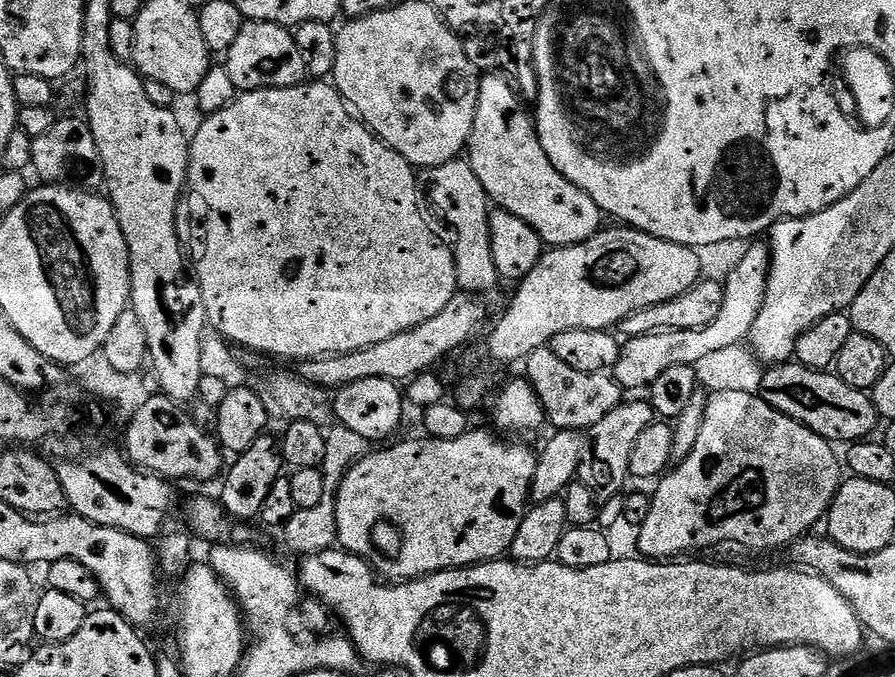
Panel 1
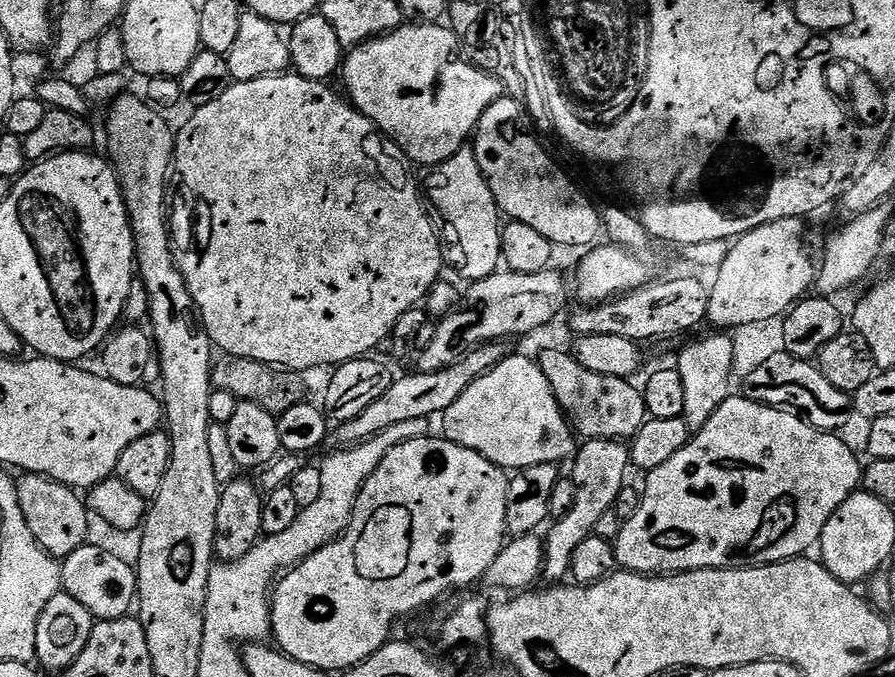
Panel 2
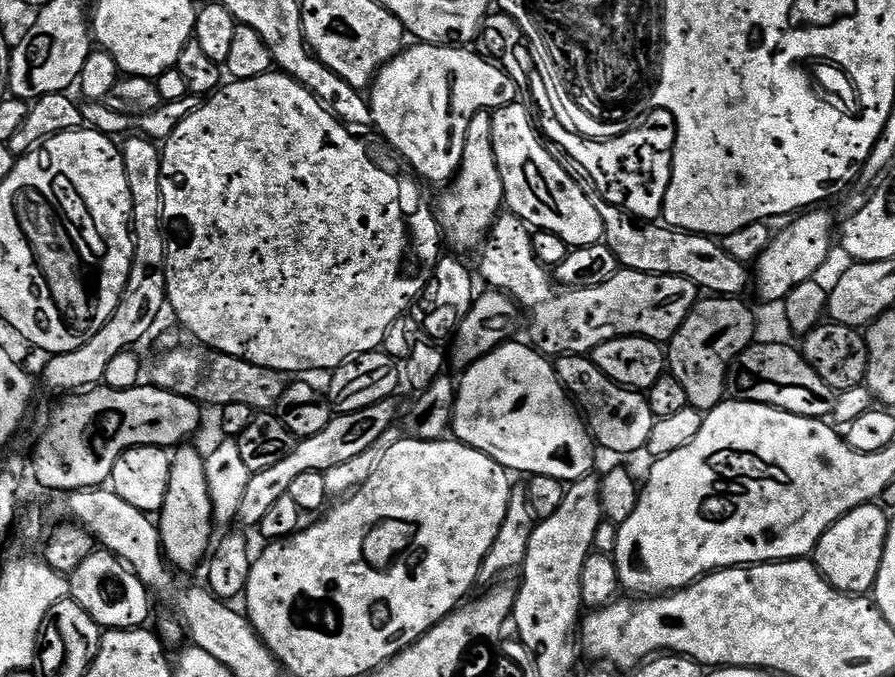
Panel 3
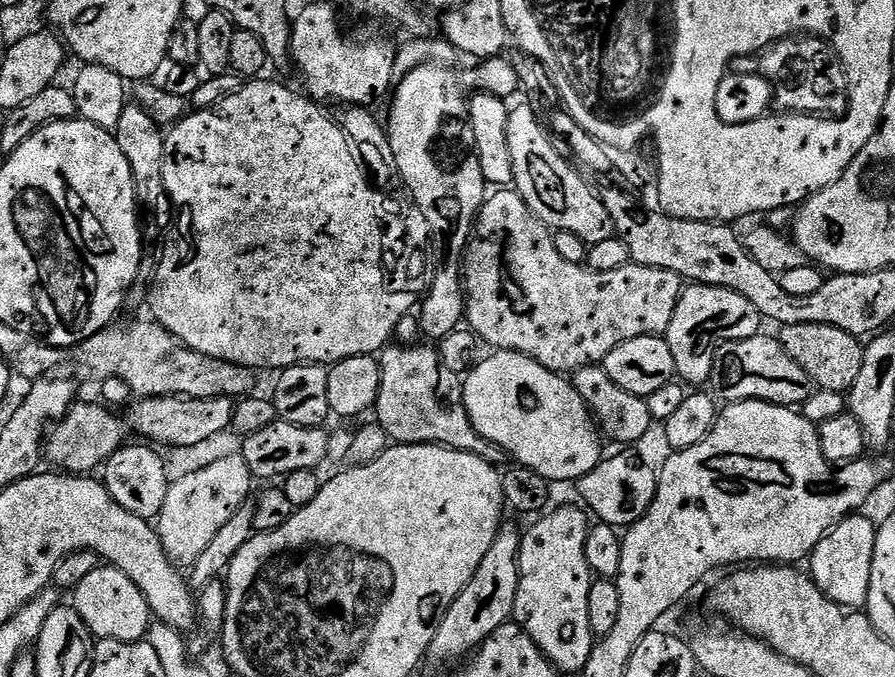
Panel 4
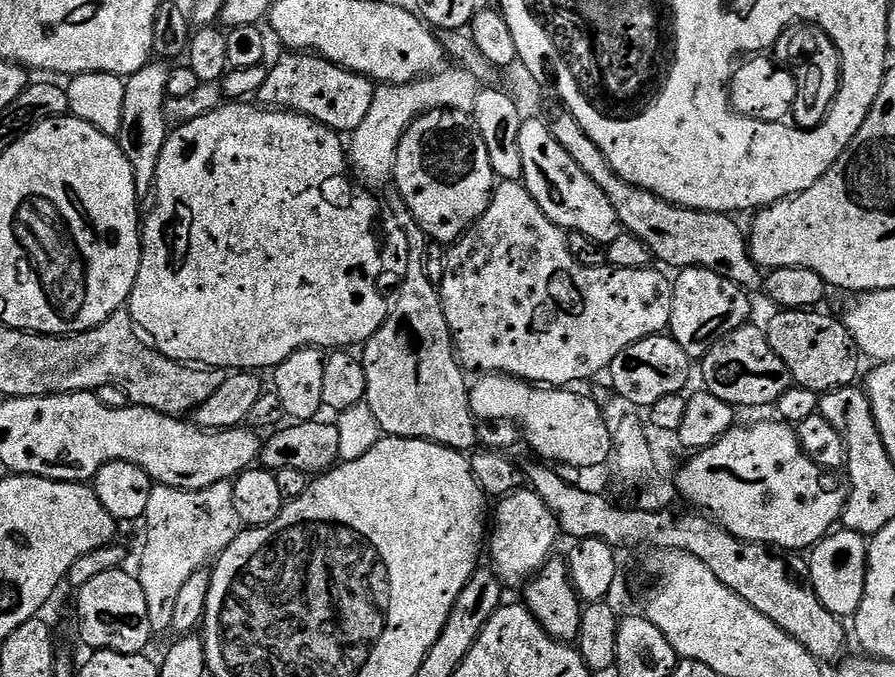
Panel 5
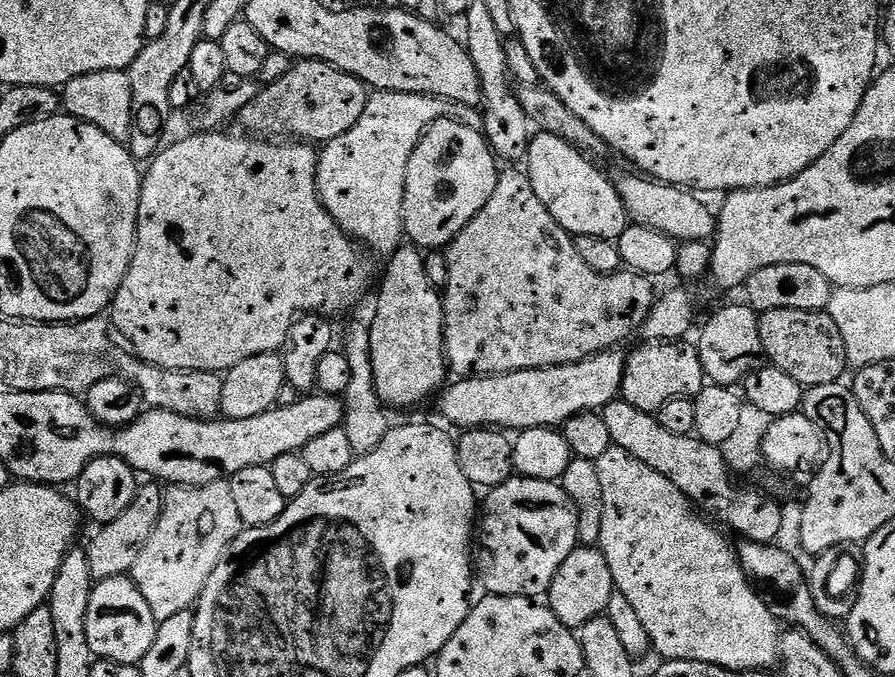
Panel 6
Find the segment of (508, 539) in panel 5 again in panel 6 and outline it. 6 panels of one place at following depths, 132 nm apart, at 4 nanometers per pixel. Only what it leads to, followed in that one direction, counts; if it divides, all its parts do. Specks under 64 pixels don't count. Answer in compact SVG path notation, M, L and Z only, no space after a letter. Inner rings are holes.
M513 474L502 486L491 489L482 500L482 515L478 520L478 555L474 560L474 572L478 584L489 596L527 596L540 598L545 595L558 574L558 566L570 558L580 544L579 510L557 481L539 480Z

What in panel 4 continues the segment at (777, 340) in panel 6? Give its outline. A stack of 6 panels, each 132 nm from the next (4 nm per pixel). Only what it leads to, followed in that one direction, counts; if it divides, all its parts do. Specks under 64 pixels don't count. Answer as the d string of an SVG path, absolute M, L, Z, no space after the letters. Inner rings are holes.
M783 326L778 339L786 354L790 354L790 358L794 358L794 362L798 362L806 374L810 374L813 385L819 390L847 393L854 382L858 382L858 374L862 374L865 345L857 337L846 334L846 330L838 330L838 326Z

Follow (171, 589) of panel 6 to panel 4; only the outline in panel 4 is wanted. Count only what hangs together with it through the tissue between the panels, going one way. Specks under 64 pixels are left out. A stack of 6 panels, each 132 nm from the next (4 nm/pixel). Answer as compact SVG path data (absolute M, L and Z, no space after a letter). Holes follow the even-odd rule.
M240 454L220 456L205 468L188 472L177 480L175 477L169 483L166 502L162 502L162 510L154 521L154 527L173 564L191 566L199 558L202 550L206 550L206 546L210 546L211 540L218 535L218 530L222 530L222 526L234 518L242 505L249 503L253 495L252 483L252 471Z

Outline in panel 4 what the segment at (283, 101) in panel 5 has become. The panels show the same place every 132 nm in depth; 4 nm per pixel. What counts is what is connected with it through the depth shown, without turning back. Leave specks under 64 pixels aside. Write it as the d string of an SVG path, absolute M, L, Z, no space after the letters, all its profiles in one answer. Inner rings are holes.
M308 4L300 13L295 13L292 20L292 50L290 53L291 59L296 60L296 64L300 67L300 72L304 75L304 85L302 85L303 91L307 93L311 99L317 102L325 102L329 100L332 104L340 104L339 106L372 106L375 105L375 100L380 100L389 95L393 91L394 81L397 79L394 74L394 62L396 61L396 48L393 45L388 45L384 40L355 40L352 36L347 36L344 33L344 28L340 25L340 16L336 13L336 8L332 4Z

